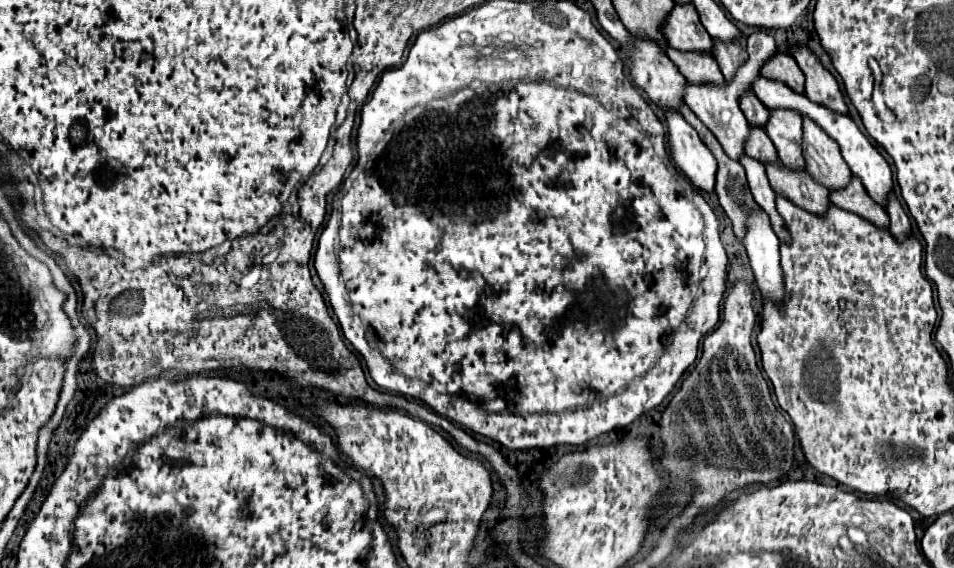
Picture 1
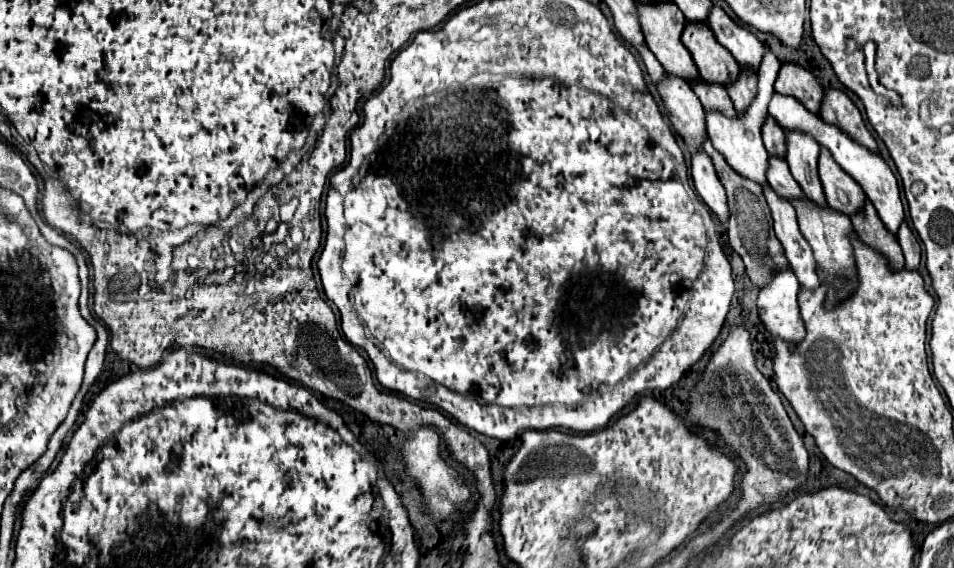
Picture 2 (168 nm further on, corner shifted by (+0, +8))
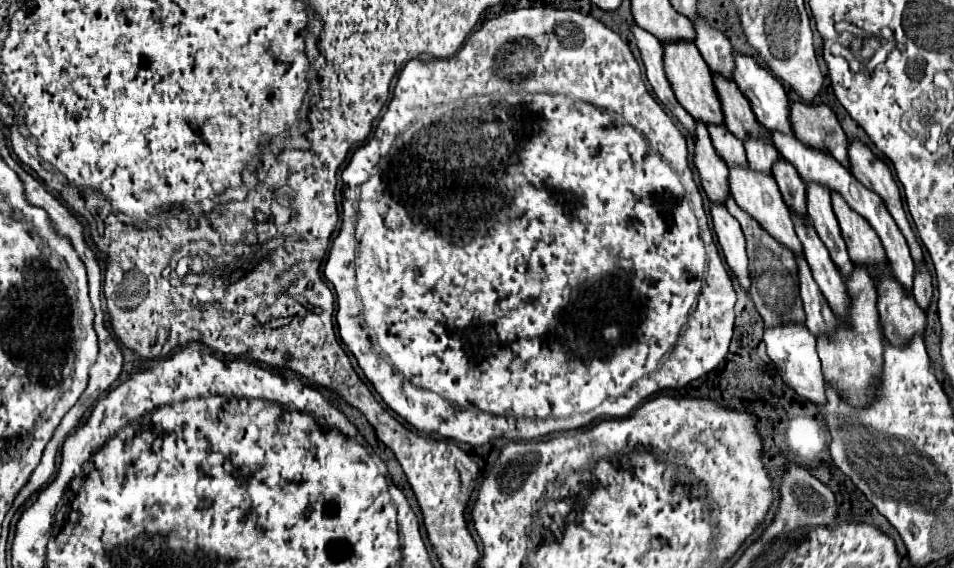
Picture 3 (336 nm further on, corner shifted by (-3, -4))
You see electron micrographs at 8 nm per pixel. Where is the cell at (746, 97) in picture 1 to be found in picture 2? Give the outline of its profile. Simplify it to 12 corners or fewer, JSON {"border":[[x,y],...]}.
{"border":[[768,118],[762,136],[770,154],[784,158],[784,130]]}

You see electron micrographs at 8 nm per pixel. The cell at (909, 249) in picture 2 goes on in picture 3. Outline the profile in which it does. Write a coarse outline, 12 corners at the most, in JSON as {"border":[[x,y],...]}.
{"border":[[915,266],[913,298],[923,310],[931,302],[929,270]]}

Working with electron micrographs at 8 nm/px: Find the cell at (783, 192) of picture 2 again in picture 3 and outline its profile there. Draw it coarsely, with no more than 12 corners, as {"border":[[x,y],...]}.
{"border":[[791,210],[805,260],[831,310],[847,312],[843,276],[807,216]]}

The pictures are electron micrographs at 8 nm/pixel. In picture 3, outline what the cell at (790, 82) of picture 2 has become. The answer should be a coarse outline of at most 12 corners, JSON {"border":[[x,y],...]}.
{"border":[[795,100],[799,140],[847,168],[847,136],[829,106]]}

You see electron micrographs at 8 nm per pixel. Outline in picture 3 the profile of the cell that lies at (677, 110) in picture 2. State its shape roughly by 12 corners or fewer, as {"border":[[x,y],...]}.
{"border":[[695,122],[693,164],[711,202],[725,202],[727,164],[703,122]]}

